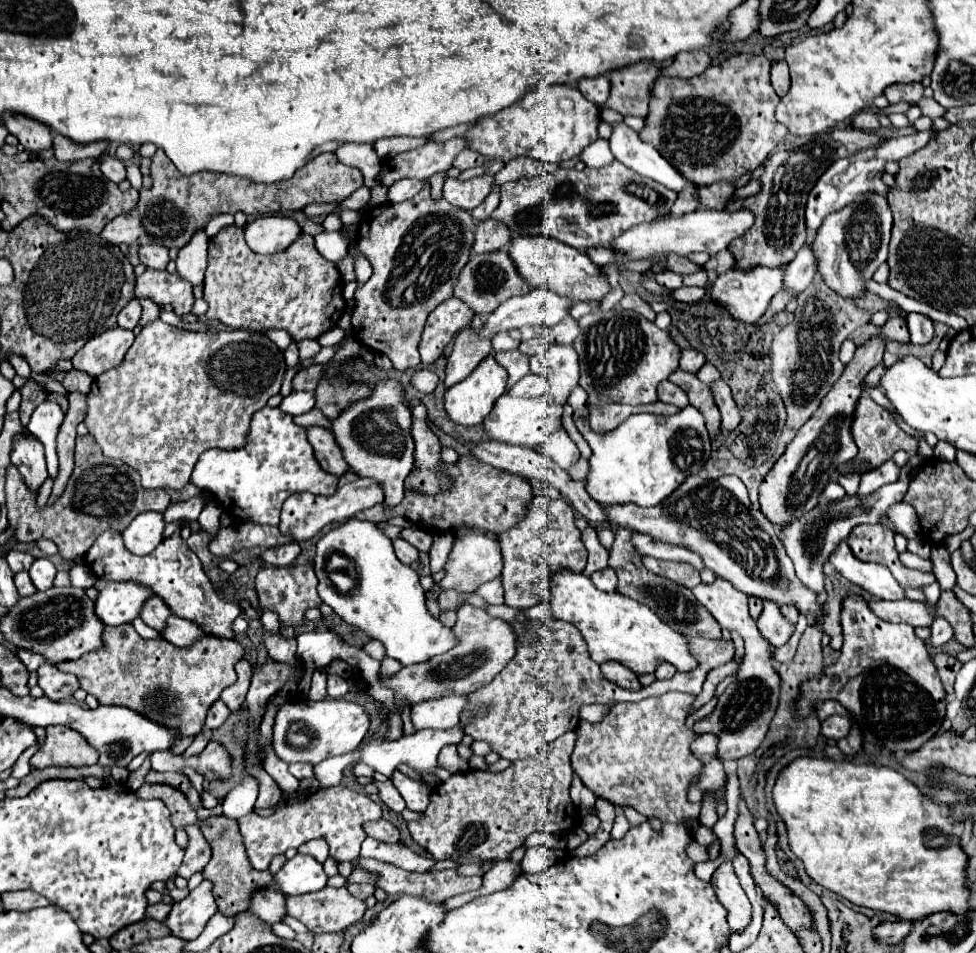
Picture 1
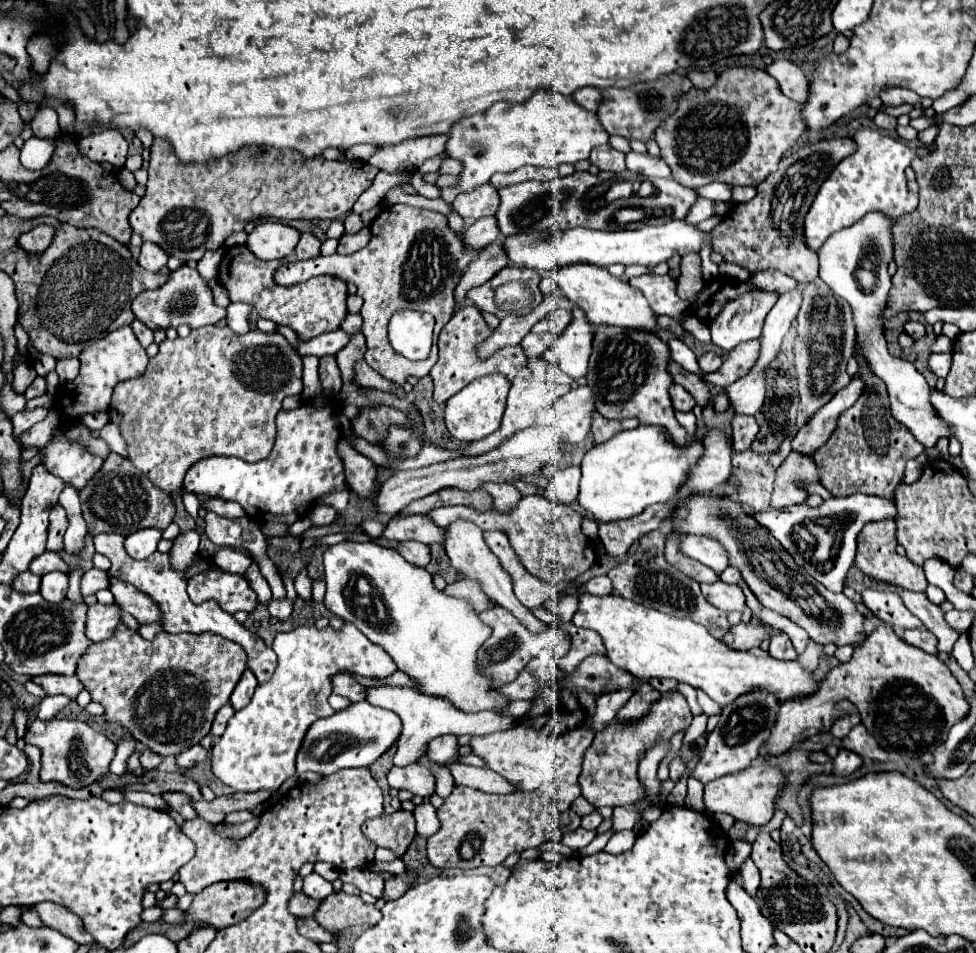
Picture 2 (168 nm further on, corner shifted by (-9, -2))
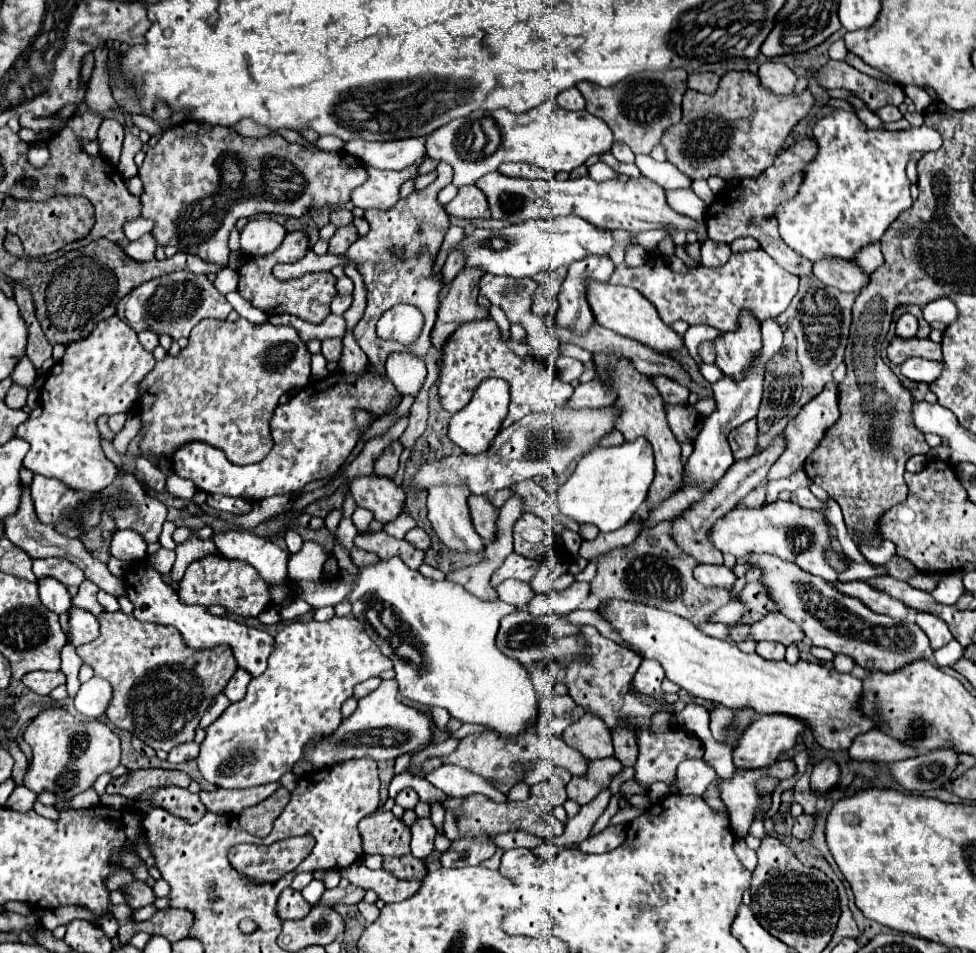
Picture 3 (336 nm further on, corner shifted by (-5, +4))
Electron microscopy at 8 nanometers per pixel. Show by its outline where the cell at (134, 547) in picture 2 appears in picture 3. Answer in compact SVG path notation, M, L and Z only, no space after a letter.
M131 529L117 531L113 535L111 547L109 547L111 557L127 561L127 563L137 563L139 559L143 559L145 551L147 551L147 543L143 541L143 537L139 533L135 535L135 531L131 531Z

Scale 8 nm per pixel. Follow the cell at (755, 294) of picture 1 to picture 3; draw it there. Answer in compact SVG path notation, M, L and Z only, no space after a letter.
M743 311L739 315L739 329L717 337L715 349L717 349L715 363L723 371L723 375L735 381L743 381L745 371L761 355L759 323L747 311Z

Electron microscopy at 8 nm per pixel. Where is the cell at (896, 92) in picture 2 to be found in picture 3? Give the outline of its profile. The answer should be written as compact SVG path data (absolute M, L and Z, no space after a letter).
M829 61L819 67L815 75L823 89L847 89L873 113L885 105L901 105L905 99L905 91L901 87L873 79L843 61Z

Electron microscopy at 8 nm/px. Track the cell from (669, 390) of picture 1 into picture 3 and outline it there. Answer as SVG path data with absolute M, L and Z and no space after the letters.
M663 375L649 377L649 379L657 387L657 391L661 393L665 403L687 403L687 397L689 397L689 389L687 387L675 383L673 379L667 379Z

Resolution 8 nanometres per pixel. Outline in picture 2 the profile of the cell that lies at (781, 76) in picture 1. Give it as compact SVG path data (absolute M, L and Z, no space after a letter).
M779 59L779 61L773 61L767 67L767 73L773 75L779 81L783 95L787 95L789 99L793 99L797 103L807 101L807 85L809 85L809 81L807 81L807 77L805 77L805 73L801 71L799 65L795 65L793 61Z

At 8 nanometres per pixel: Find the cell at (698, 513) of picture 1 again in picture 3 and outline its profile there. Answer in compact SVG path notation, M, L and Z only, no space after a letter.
M751 555L749 565L763 571L761 579L779 611L795 621L813 645L827 647L835 655L847 655L867 671L895 671L895 667L905 667L907 663L933 657L927 635L923 635L915 623L895 621L891 617L873 613L861 601L841 595L821 577L815 577L795 563L783 561L775 555Z

